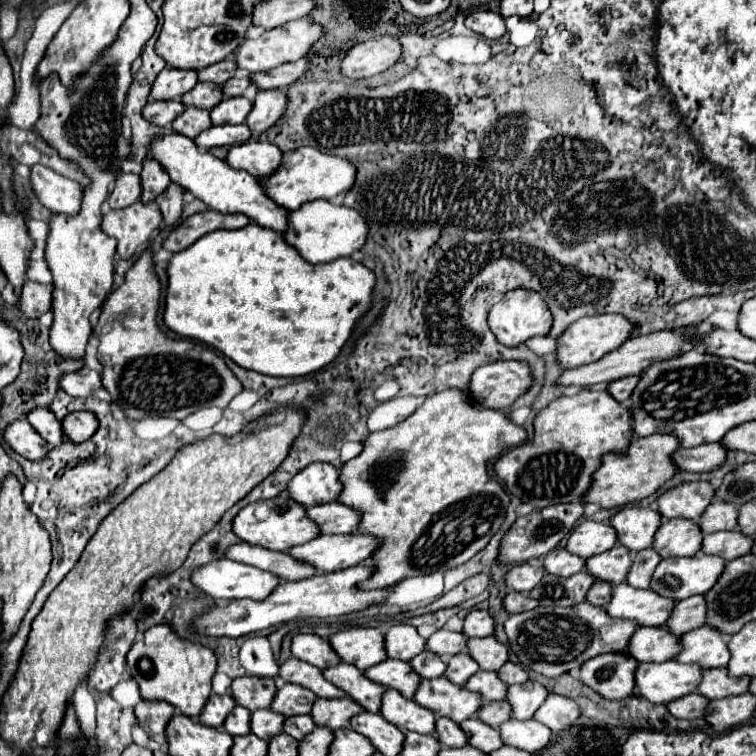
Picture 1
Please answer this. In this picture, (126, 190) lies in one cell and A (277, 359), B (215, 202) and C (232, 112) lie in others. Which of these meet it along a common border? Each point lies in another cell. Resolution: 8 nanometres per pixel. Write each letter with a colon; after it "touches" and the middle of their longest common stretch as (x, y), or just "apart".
A: apart
B: apart
C: apart

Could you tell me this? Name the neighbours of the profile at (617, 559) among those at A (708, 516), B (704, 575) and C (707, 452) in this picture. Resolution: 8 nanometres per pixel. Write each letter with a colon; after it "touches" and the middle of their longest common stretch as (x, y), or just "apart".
A: apart
B: apart
C: apart

